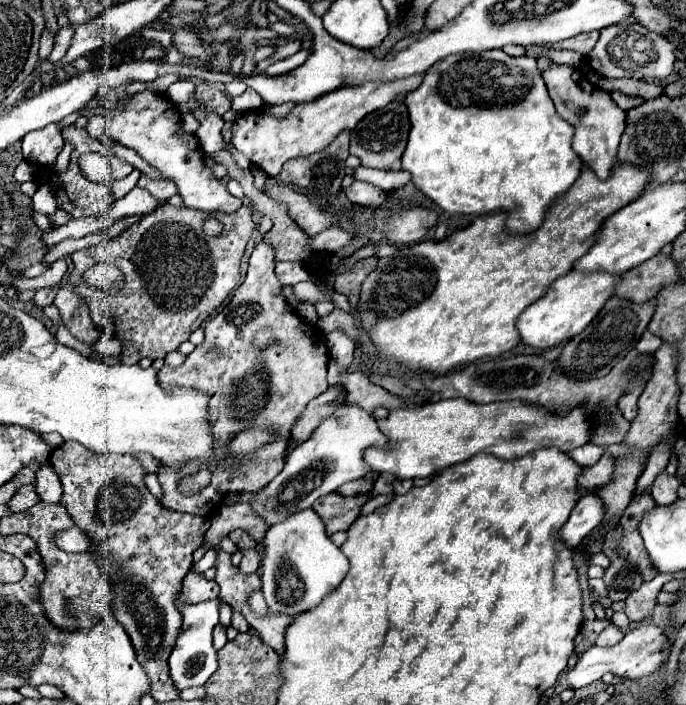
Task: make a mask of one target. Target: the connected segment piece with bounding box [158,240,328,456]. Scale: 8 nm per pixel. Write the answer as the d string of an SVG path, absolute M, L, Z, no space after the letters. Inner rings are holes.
M266 240L254 248L242 286L234 292L228 306L204 326L204 332L206 340L188 354L186 362L178 368L164 364L158 380L164 386L194 386L210 392L212 434L216 436L218 456L220 440L228 440L240 428L276 424L288 436L288 430L296 424L306 404L328 388L328 346L324 334L318 326L310 324L308 328L286 304L282 284L274 274L274 248ZM264 326L274 330L278 338L276 350L254 352L250 346L252 336Z

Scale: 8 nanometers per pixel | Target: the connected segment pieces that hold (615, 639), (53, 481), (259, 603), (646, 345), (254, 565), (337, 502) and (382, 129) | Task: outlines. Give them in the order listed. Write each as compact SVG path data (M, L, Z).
M608 624L600 632L600 636L596 640L596 646L614 646L614 644L618 644L622 640L622 636L624 636L624 632L616 624Z
M50 464L40 466L40 470L36 474L36 492L40 494L40 498L44 502L50 502L50 504L62 502L62 484Z
M256 592L256 594L250 596L250 606L252 606L252 610L254 610L258 616L264 616L264 614L268 612L268 606L266 606L266 602L264 602L262 592Z
M646 330L640 340L637 342L635 348L641 354L654 354L661 344L662 340L660 338L654 336L652 333Z
M254 548L244 550L244 558L240 562L240 570L244 574L252 574L252 572L256 572L260 568L260 560L262 560L262 556L260 556L258 550L254 550Z
M328 494L324 498L318 498L312 508L316 508L318 516L322 518L326 526L326 534L332 536L338 530L346 530L350 522L356 520L368 496L370 494L358 494L352 498L344 498L340 494Z
M390 102L388 106L364 116L360 124L350 132L350 154L358 156L362 160L362 166L366 168L378 168L378 170L400 170L400 156L406 148L410 132L408 112L402 102Z

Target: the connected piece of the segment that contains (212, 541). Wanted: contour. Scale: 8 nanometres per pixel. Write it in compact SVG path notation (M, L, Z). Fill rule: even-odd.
M238 502L232 506L222 506L216 516L212 516L210 528L206 532L208 546L218 546L220 538L228 536L228 532L242 528L246 530L254 540L262 540L266 534L264 522L260 516L256 516L248 502Z

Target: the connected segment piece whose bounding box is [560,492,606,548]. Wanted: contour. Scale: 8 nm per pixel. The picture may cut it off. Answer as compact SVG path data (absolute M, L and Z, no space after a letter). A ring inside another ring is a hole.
M588 492L586 496L580 498L576 508L572 510L572 516L562 526L560 532L562 540L566 540L566 544L576 548L604 520L604 514L606 514L604 502L594 492Z

